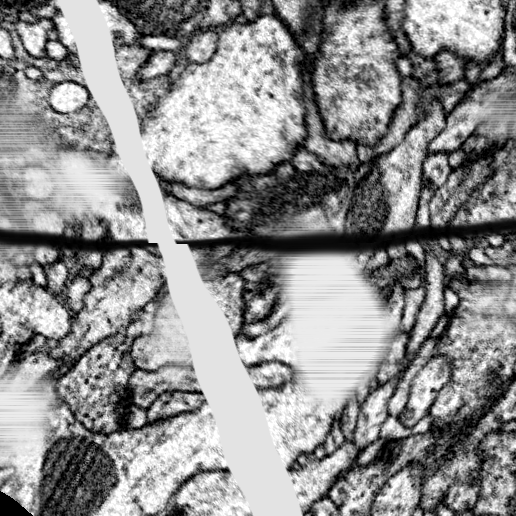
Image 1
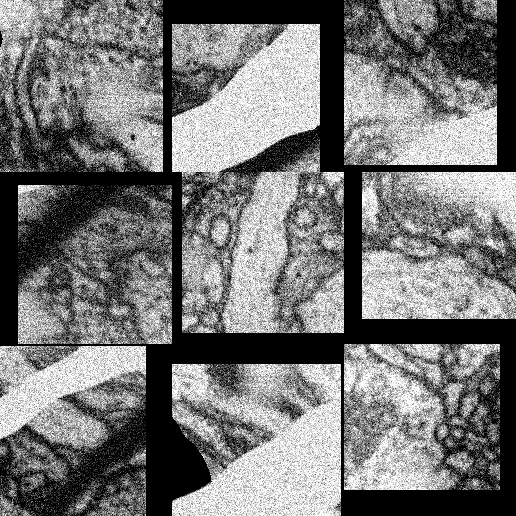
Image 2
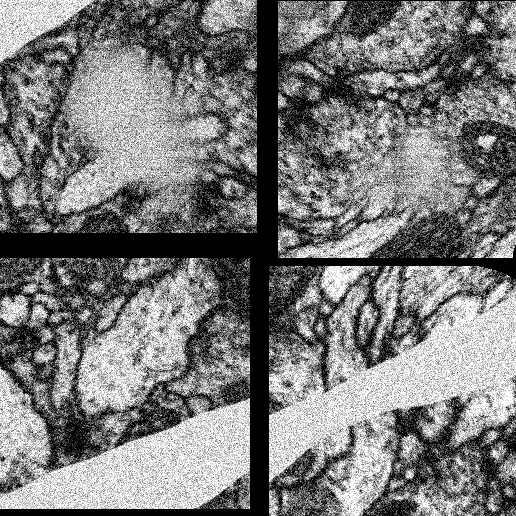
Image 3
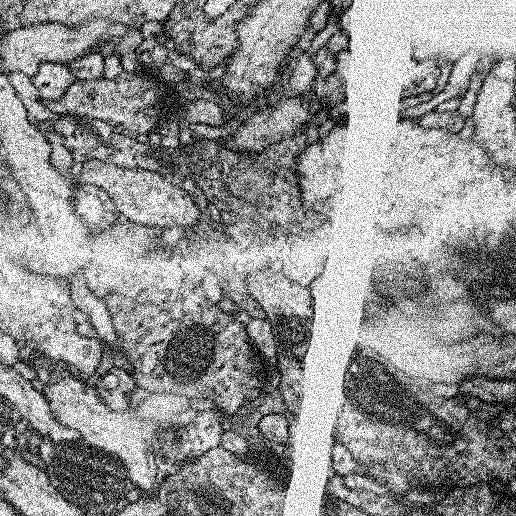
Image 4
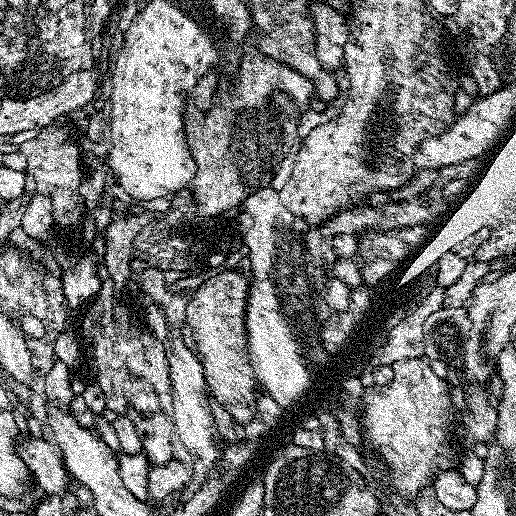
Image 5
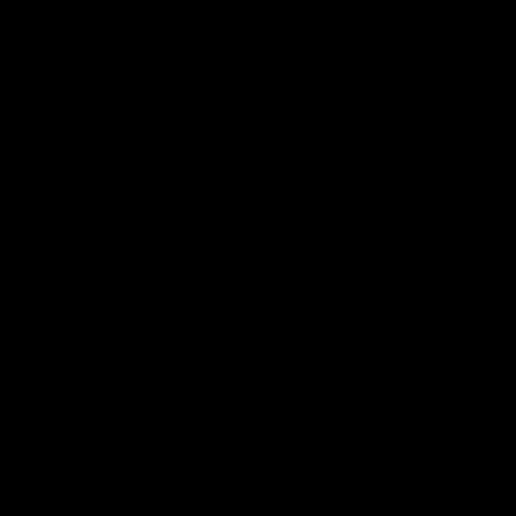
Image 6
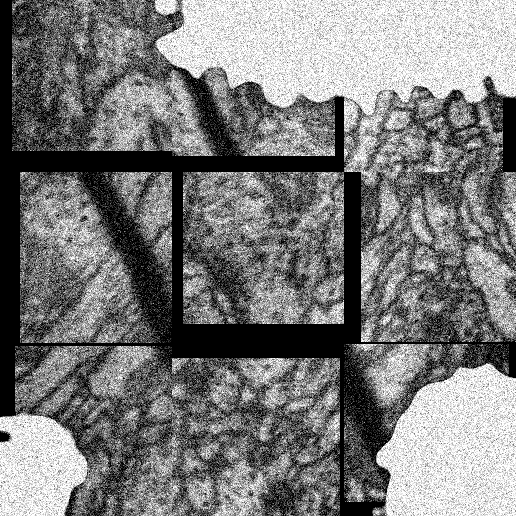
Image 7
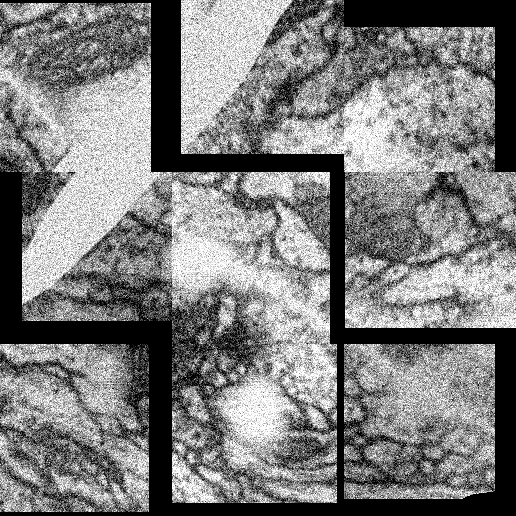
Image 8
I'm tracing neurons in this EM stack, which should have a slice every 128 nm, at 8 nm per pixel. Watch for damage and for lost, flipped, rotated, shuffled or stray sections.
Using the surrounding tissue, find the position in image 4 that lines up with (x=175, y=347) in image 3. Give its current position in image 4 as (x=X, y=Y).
(x=417, y=214)

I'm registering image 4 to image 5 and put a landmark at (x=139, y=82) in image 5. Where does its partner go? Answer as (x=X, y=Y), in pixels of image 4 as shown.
(x=450, y=175)

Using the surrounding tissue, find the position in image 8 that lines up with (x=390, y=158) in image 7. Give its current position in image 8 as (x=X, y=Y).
(x=417, y=464)

